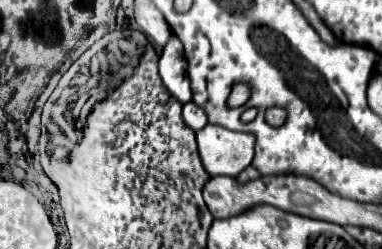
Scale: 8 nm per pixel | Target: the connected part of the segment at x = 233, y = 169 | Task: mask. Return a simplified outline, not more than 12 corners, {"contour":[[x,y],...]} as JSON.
{"contour":[[207,124],[197,132],[211,176],[237,176],[253,136]]}

